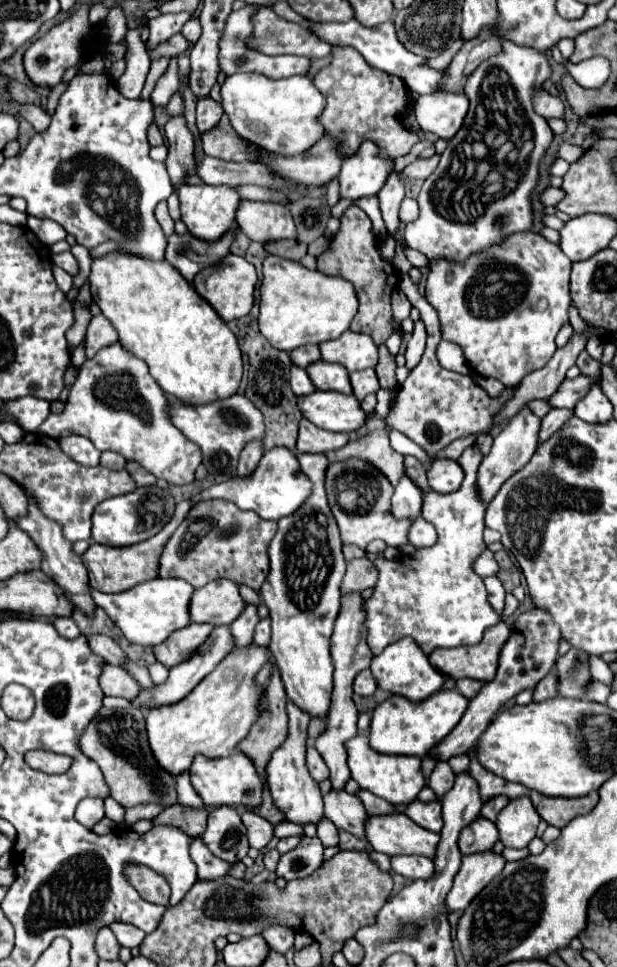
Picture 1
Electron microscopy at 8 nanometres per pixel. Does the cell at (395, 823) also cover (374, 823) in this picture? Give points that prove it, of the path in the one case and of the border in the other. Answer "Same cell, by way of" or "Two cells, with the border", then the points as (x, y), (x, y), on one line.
Same cell, by way of (385, 820)

